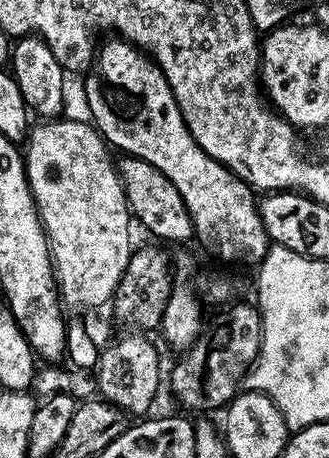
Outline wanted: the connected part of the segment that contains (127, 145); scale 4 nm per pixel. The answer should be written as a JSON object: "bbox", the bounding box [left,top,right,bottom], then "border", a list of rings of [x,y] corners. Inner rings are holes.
{"bbox":[84,39,268,265],"border":[[[110,39],[114,40],[108,41],[103,48],[101,45],[100,55],[84,76],[86,108],[90,111],[89,119],[94,127],[111,149],[119,148],[119,153],[134,156],[156,166],[156,170],[160,170],[160,174],[164,174],[164,178],[168,178],[168,182],[176,186],[194,223],[196,240],[199,240],[212,255],[219,256],[222,260],[231,260],[234,264],[257,265],[266,256],[268,237],[264,230],[264,222],[258,213],[255,189],[228,171],[219,160],[212,159],[194,141],[164,74],[149,55],[124,39]]]}

